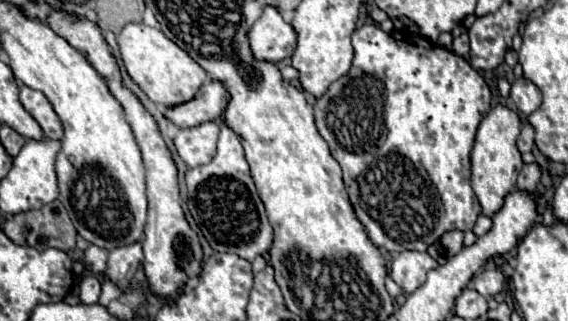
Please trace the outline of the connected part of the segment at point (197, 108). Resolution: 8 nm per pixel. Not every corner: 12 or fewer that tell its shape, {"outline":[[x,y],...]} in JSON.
{"outline":[[217,81],[203,85],[191,101],[167,107],[177,127],[215,121],[229,101]]}

